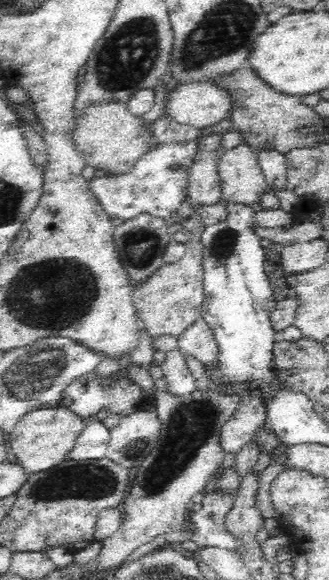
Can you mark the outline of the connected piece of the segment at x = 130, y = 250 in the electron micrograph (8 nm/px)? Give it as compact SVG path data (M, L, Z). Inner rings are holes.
M145 214L125 220L119 227L116 227L114 241L118 246L118 257L127 270L128 278L133 288L141 285L157 269L163 267L164 249L167 247L167 243L171 241L168 227L164 219L150 217Z

